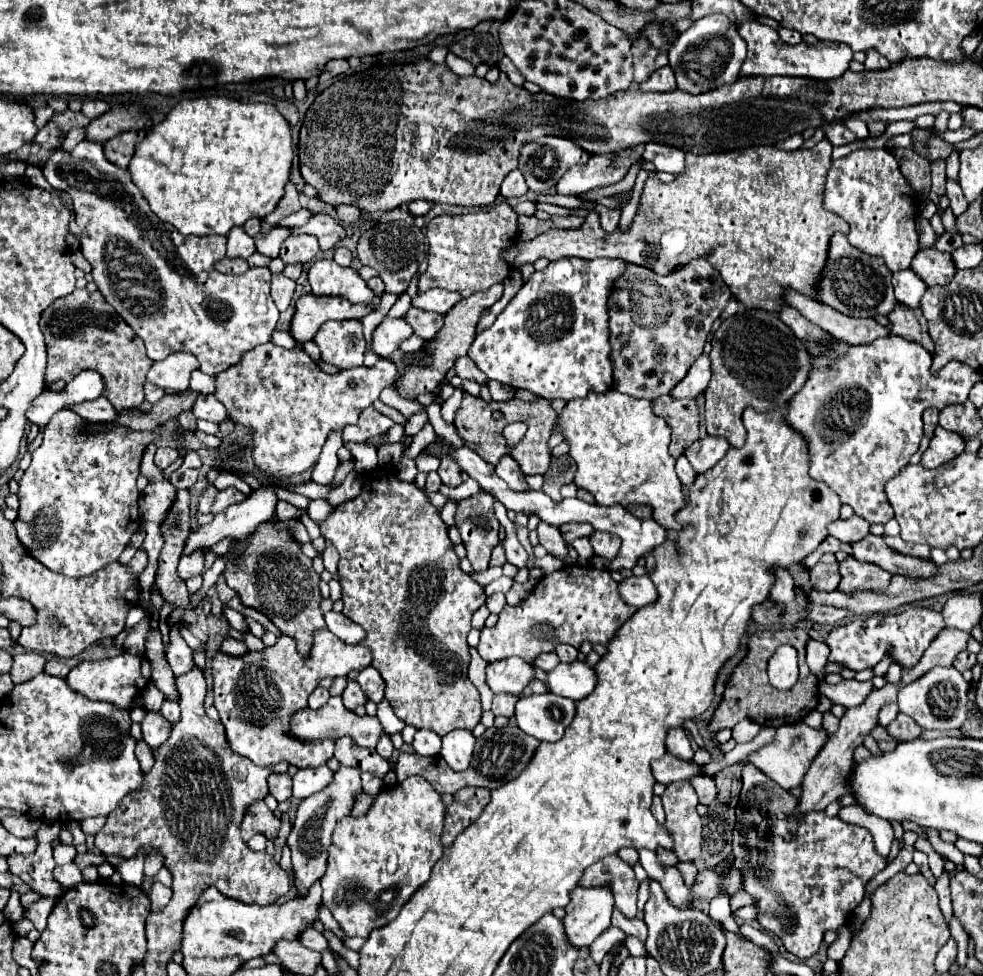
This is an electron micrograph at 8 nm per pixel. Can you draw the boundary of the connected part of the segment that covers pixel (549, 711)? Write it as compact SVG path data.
M546 694L520 696L516 704L516 722L522 732L538 738L556 742L574 720L574 700Z

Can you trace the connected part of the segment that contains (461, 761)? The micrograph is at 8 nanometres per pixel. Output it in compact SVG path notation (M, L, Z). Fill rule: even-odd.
M454 730L442 738L442 758L448 762L452 770L466 770L472 760L474 750L474 734L470 730Z

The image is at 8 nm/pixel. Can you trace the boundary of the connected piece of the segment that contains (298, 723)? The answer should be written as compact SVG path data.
M332 696L322 708L312 710L312 708L304 708L294 712L294 716L290 718L290 738L294 740L302 740L302 742L310 742L310 740L324 740L324 738L332 738L338 740L342 736L350 736L358 746L368 746L374 748L378 742L378 736L382 734L382 726L378 722L376 716L356 716L352 710L348 710L342 704L340 696Z

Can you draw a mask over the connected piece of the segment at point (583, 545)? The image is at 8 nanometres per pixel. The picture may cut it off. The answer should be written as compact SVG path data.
M578 538L578 540L572 542L572 546L574 546L574 550L578 552L578 560L580 560L580 562L586 562L586 560L594 554L592 544L590 544L590 538Z

